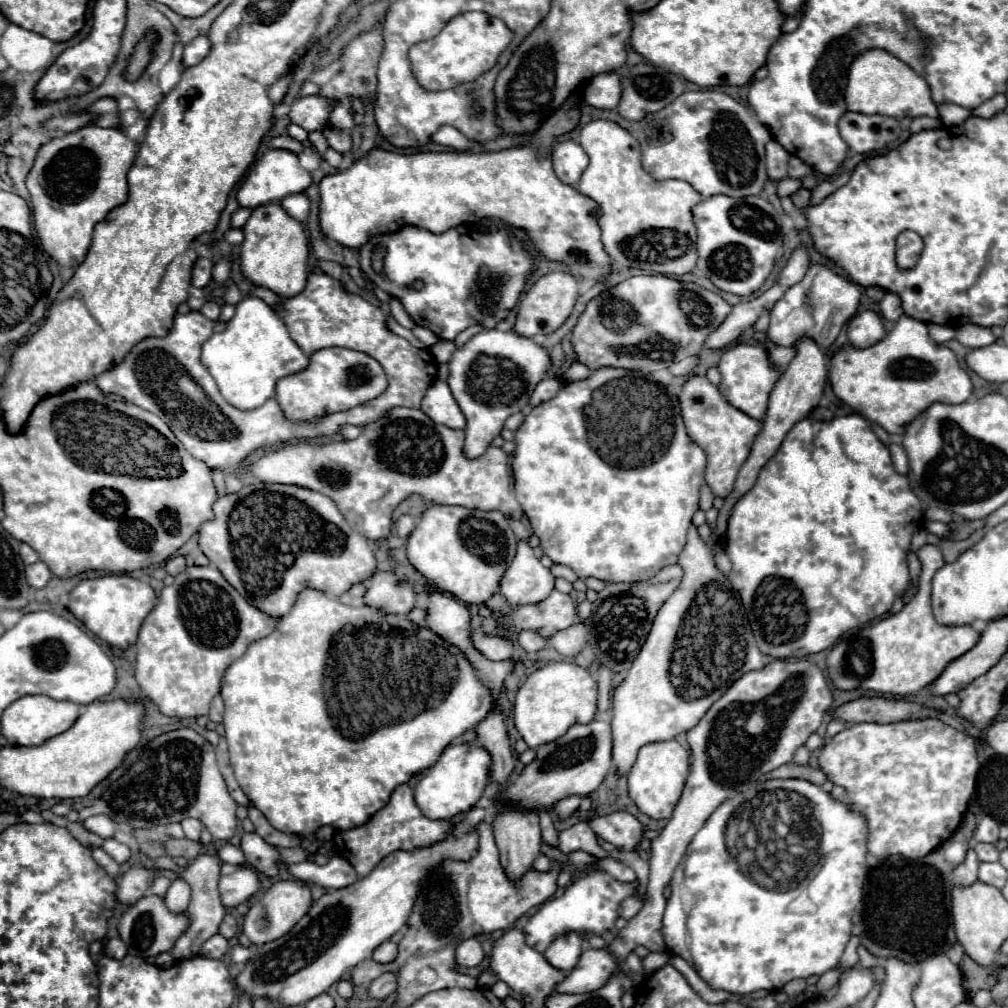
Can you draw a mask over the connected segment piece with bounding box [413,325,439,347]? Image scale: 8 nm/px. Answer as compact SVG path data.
M413 327L413 335L423 343L423 347L431 347L431 345L435 345L437 341L439 341L439 337L435 335L435 333L431 333L429 329L425 329L425 327Z

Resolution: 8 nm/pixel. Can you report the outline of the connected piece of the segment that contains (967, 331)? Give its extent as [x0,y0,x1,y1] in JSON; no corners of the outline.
[957,325,995,347]

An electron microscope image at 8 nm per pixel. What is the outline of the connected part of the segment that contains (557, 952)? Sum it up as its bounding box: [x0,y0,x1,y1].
[543,933,585,973]

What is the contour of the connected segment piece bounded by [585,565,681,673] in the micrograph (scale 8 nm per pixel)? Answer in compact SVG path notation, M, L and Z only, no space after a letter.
M679 565L665 567L659 575L655 575L649 581L637 581L637 583L607 583L603 591L599 591L591 617L585 621L587 627L587 643L593 647L593 653L597 661L605 667L609 667L615 673L627 671L633 663L633 659L639 655L647 633L653 625L653 619L657 615L657 607L665 603L665 599L679 587L681 581L681 569Z

